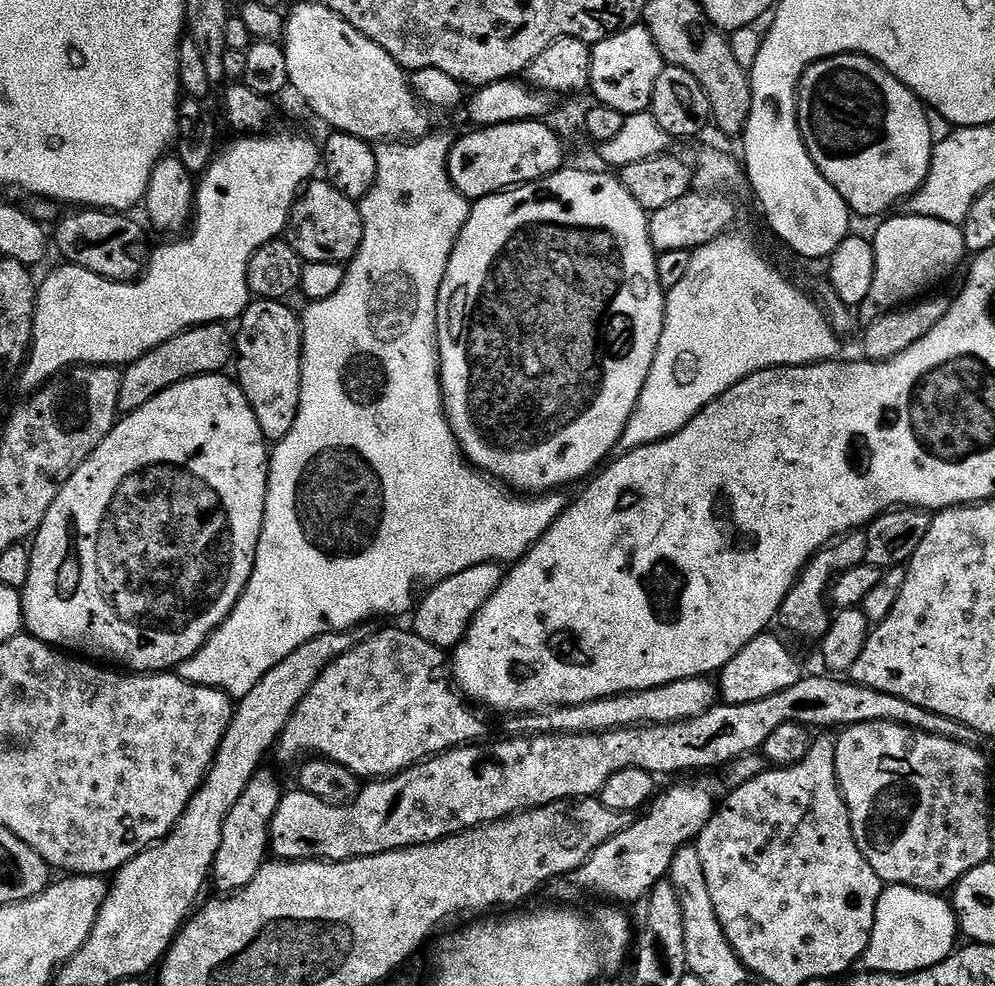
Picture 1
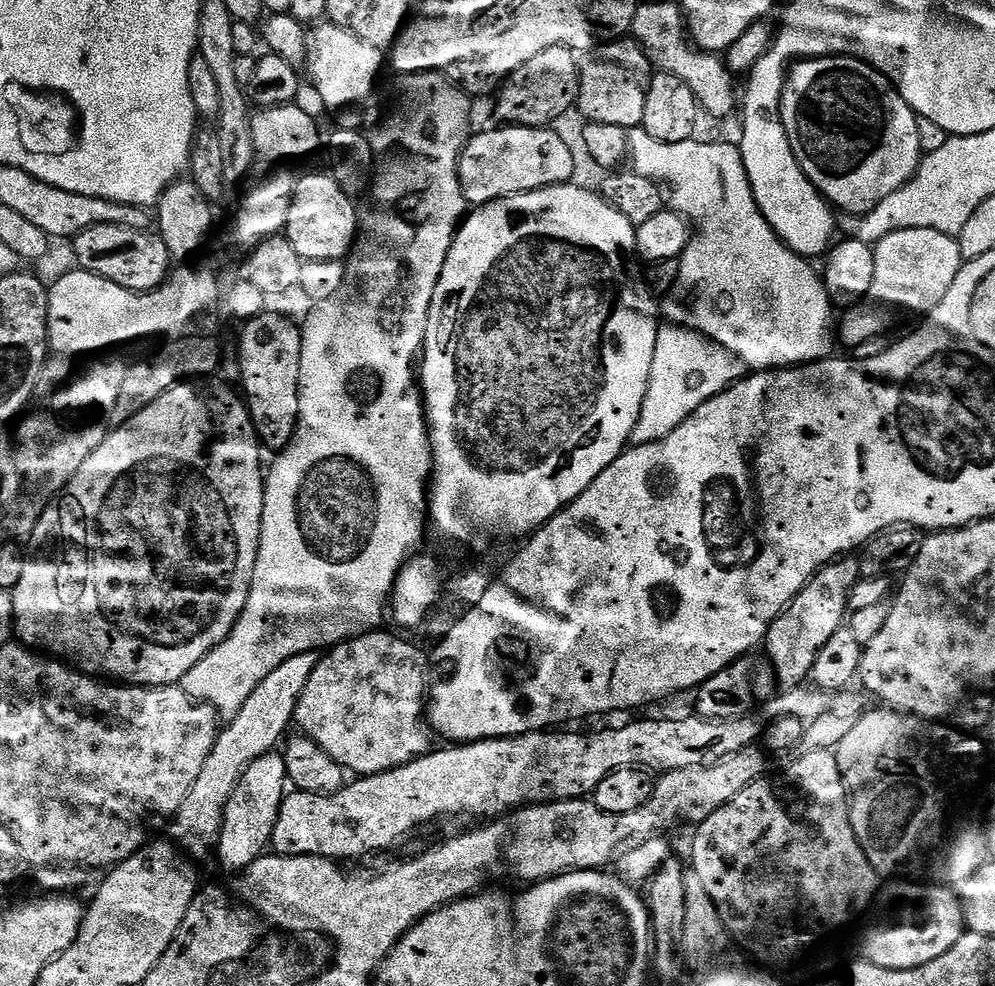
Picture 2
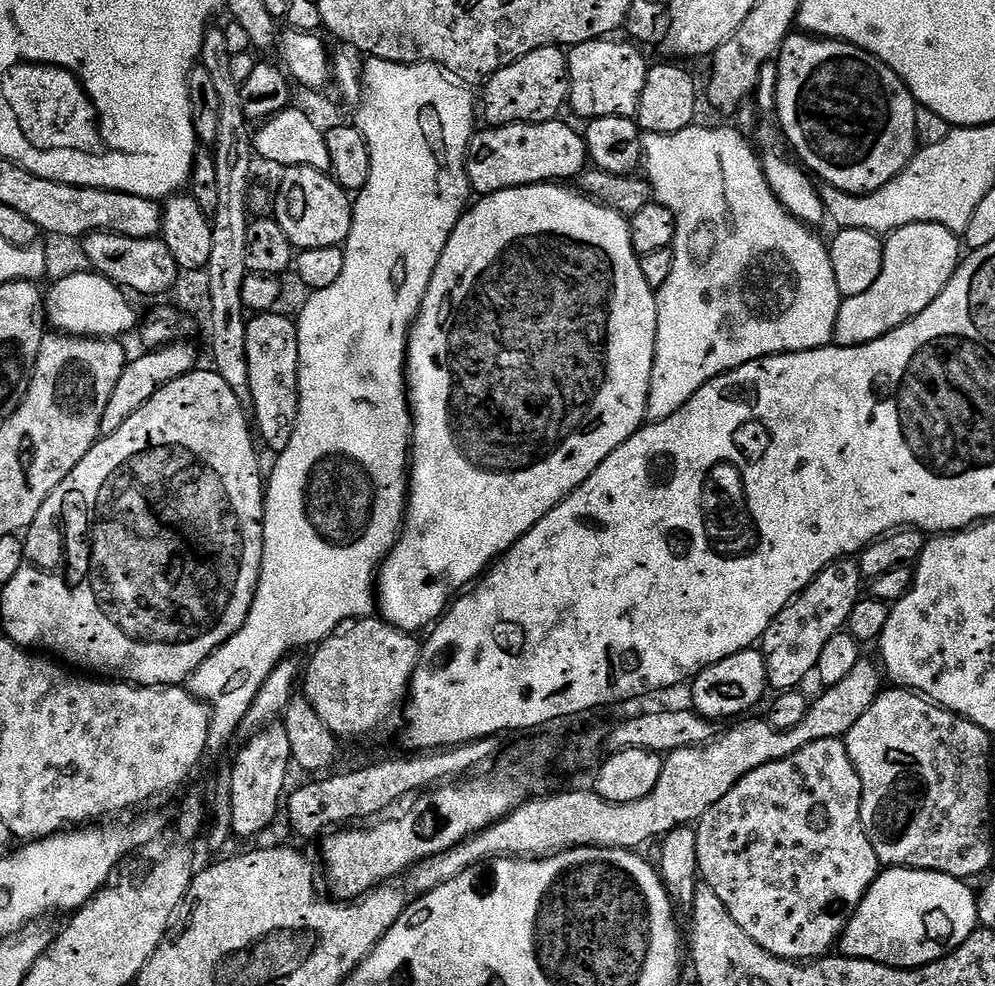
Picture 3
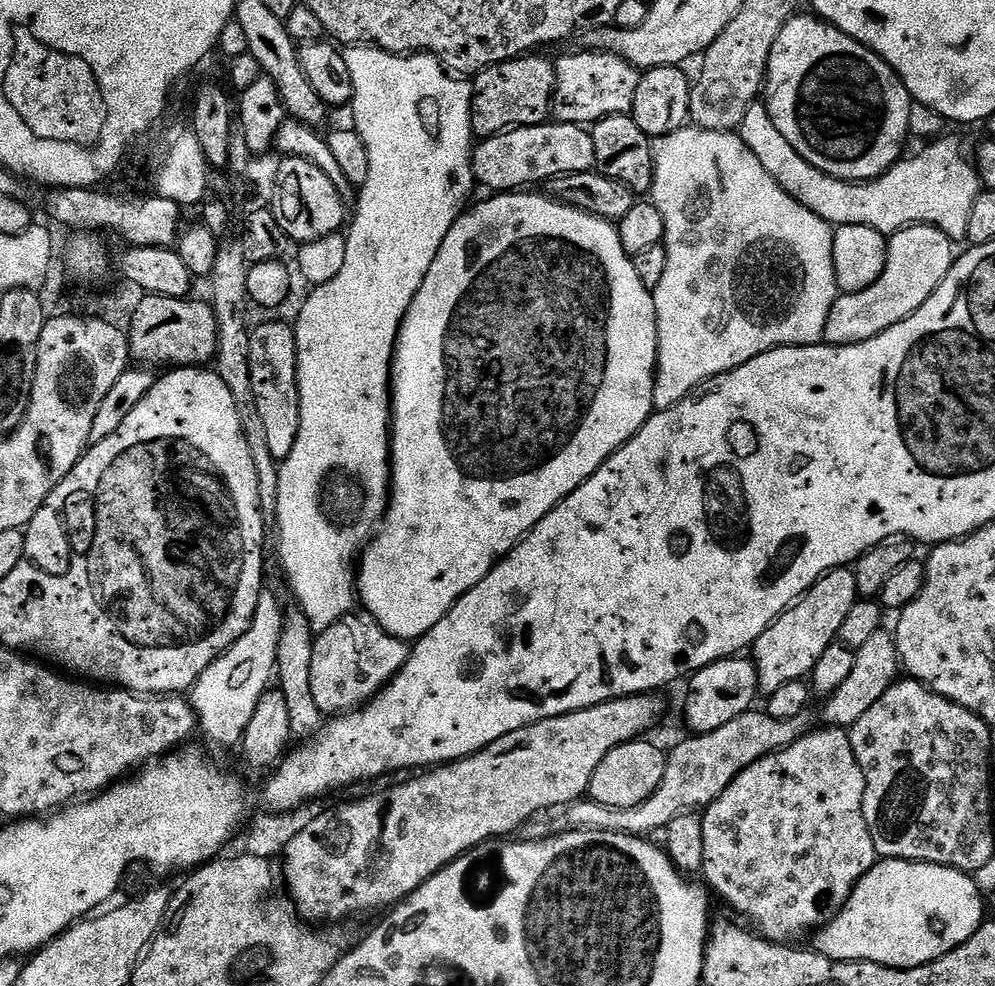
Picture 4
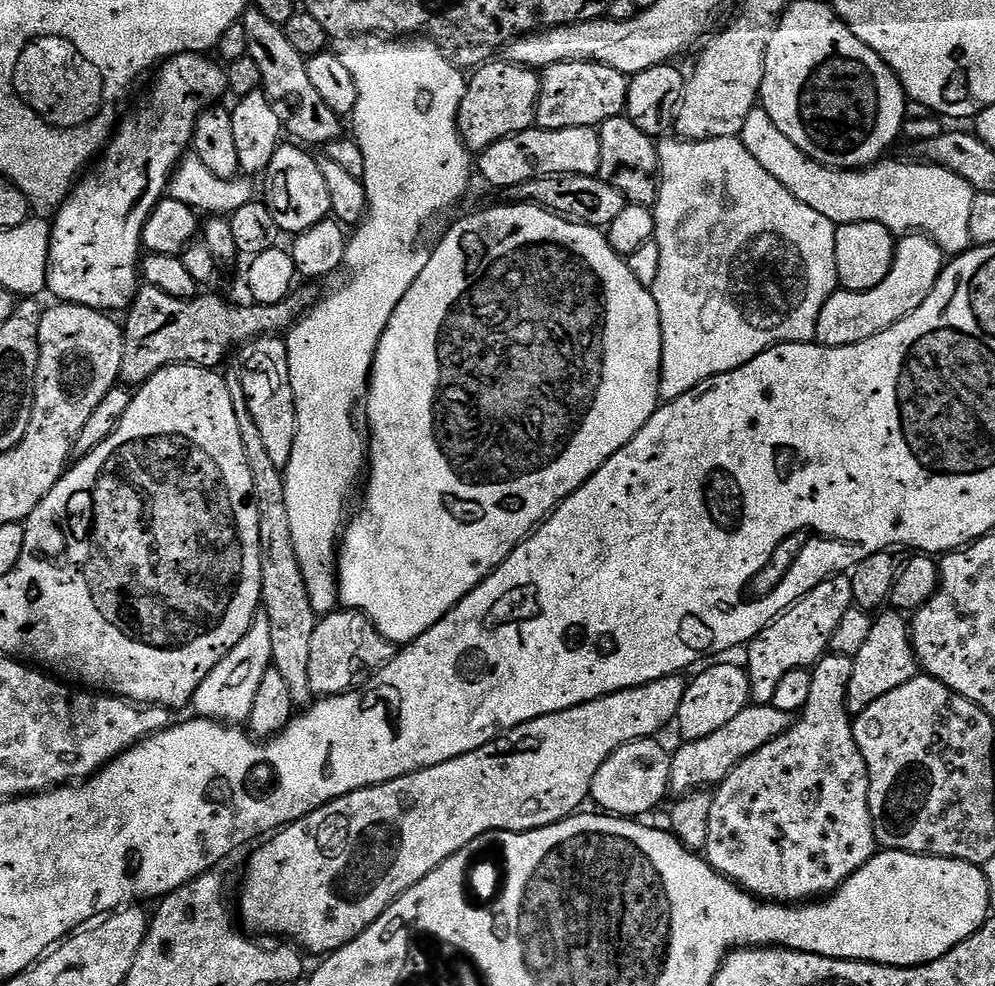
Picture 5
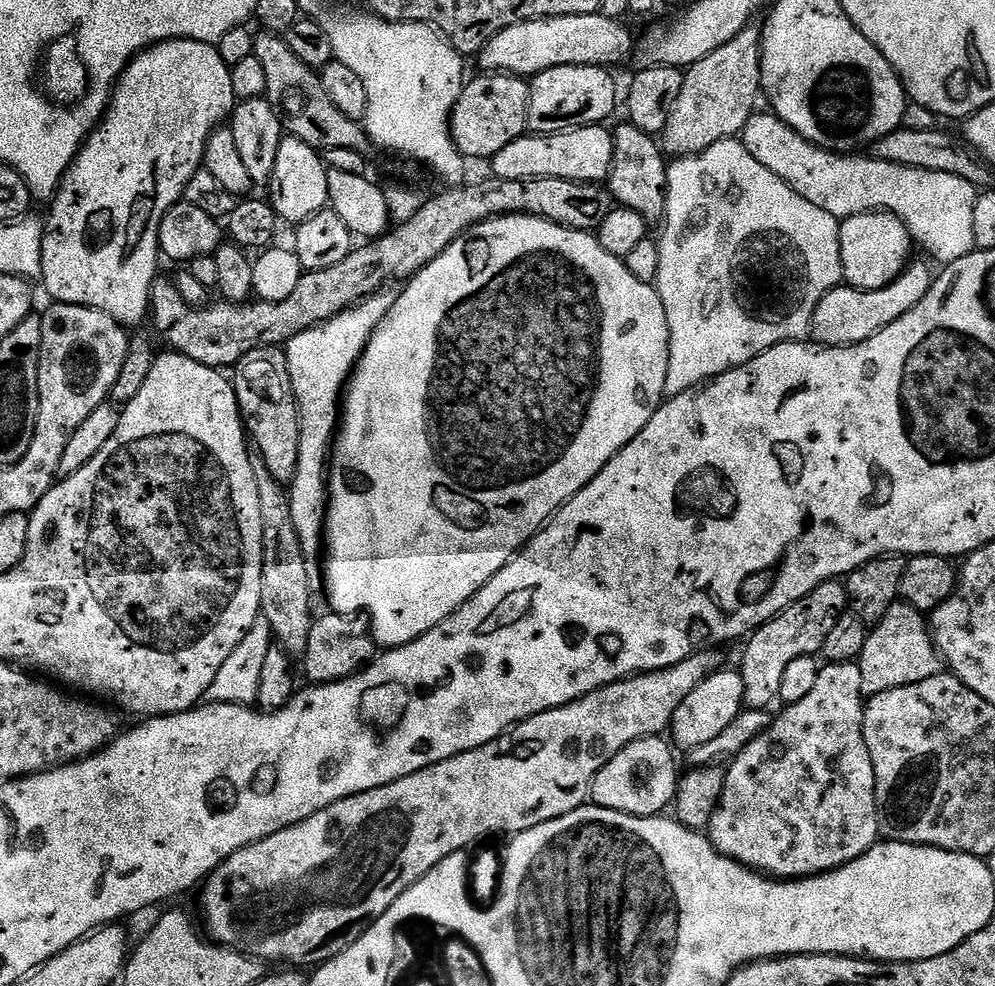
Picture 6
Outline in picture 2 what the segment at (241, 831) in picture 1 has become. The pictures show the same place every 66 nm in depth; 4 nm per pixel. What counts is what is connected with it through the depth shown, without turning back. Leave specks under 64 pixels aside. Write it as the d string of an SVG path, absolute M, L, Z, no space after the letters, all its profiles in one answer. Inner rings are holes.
M276 750L268 751L264 756L250 762L246 774L242 774L230 802L226 802L226 814L218 841L220 860L226 867L233 868L233 873L243 872L259 856L269 851L274 826L278 826L278 814L282 810L289 784L286 762L283 755Z

